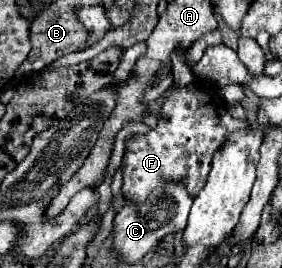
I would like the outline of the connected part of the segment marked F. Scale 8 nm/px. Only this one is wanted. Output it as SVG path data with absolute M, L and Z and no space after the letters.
M198 80L184 88L170 86L164 92L164 104L158 112L156 128L146 134L134 134L126 142L122 158L124 200L138 206L150 196L150 192L168 184L184 184L190 196L196 196L204 188L214 152L224 146L232 132L250 128L248 120L234 118L228 112L228 106L218 92L220 90L214 84L200 84Z

